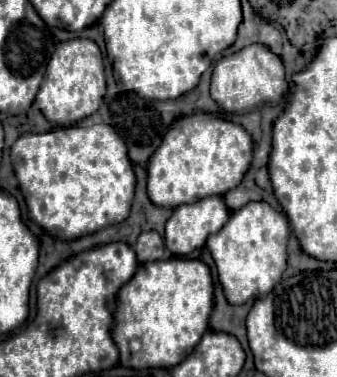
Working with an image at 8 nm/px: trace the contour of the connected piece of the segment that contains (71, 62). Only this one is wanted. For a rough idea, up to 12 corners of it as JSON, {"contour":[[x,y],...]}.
{"contour":[[91,39],[59,43],[35,105],[53,125],[93,115],[105,95]]}

